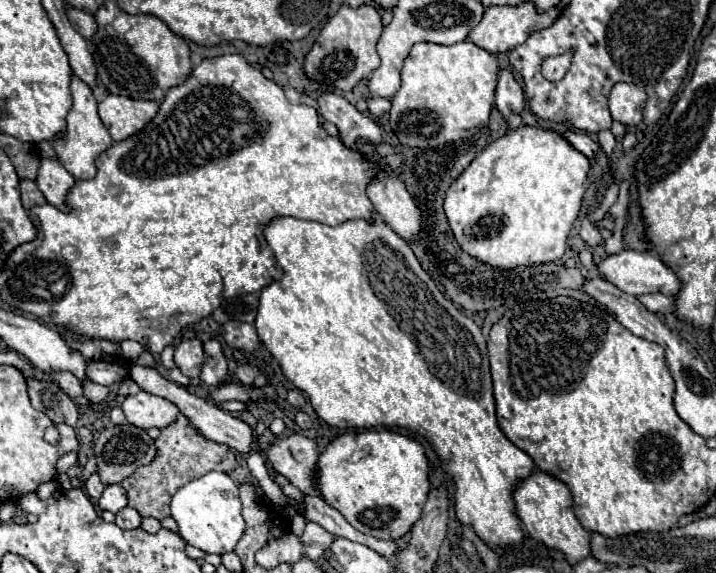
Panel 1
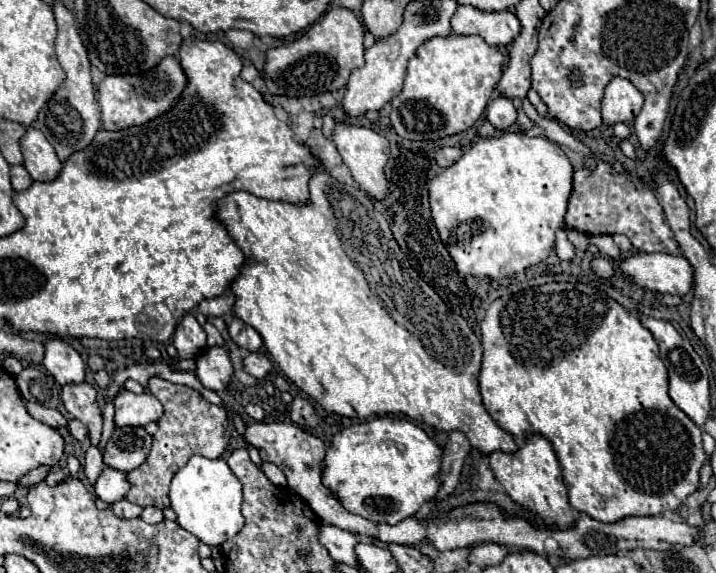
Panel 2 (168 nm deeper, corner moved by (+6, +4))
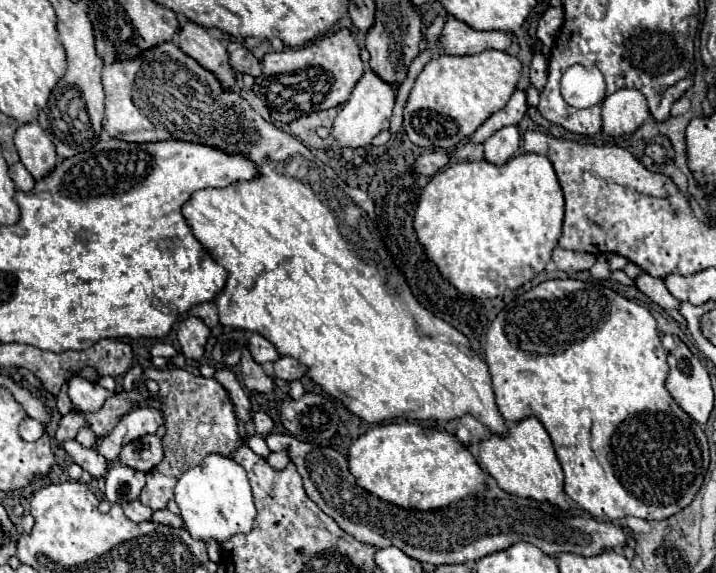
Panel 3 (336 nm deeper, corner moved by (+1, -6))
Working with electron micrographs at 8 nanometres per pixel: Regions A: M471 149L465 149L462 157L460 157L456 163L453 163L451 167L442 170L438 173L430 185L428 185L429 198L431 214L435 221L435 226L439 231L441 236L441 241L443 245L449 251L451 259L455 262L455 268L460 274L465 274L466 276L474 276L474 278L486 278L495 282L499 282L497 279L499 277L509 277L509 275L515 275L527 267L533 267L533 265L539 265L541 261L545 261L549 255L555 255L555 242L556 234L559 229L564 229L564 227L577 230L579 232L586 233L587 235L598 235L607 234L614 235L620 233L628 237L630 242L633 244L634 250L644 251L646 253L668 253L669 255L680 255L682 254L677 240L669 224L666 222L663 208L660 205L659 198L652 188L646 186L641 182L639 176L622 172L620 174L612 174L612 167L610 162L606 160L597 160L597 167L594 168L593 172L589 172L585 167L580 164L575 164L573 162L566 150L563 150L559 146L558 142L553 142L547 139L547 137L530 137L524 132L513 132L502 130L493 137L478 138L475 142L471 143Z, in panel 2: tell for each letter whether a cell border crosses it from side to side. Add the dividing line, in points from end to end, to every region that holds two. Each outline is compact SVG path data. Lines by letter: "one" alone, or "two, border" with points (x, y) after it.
A: two, border (575, 164), (572, 173), (572, 190), (563, 217), (564, 226)

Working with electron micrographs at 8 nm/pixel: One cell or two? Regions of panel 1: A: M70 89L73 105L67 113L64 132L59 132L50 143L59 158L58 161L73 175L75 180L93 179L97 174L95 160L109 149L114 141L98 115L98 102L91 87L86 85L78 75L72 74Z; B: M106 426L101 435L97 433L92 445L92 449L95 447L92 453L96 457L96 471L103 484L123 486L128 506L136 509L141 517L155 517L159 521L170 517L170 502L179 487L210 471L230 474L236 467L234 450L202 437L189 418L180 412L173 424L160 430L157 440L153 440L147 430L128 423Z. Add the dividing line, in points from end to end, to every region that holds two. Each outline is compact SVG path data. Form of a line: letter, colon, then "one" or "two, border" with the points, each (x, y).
A: one
B: two, border (155, 440), (156, 453), (152, 459), (137, 468), (120, 484)

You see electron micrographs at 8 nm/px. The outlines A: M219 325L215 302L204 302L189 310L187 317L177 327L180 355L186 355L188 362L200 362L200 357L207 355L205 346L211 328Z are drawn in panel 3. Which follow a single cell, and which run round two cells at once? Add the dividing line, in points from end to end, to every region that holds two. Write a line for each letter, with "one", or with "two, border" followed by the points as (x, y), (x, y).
A: two, border (188, 313), (197, 315), (210, 328)

